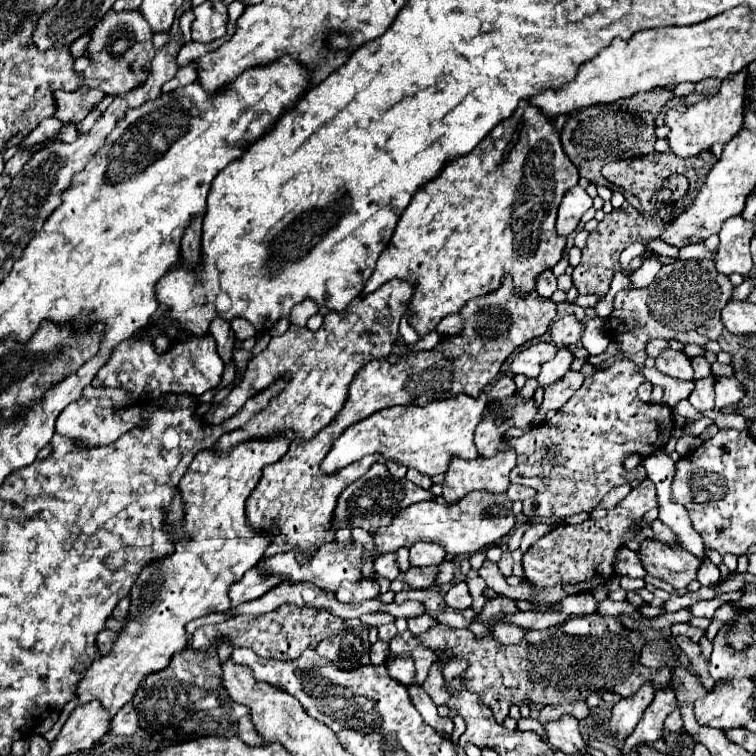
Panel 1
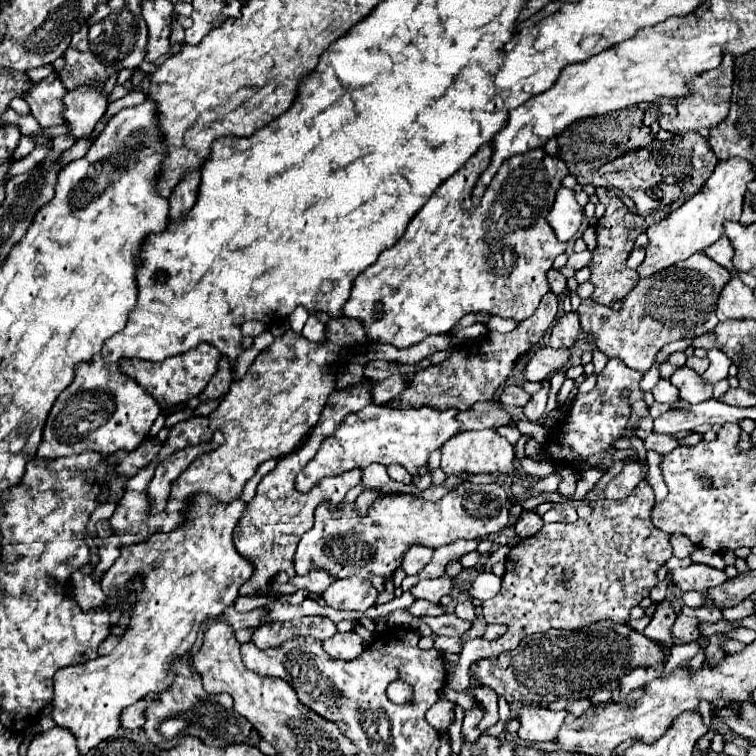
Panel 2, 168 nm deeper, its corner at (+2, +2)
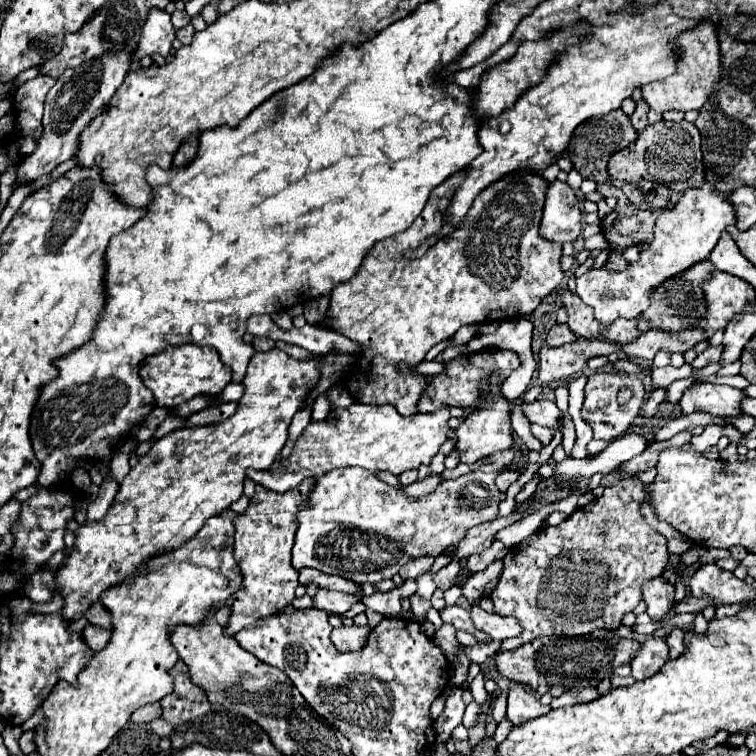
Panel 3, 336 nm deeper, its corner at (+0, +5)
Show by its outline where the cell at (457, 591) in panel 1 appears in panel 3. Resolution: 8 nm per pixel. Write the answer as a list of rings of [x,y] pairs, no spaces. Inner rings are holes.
[[[471,606],[471,620],[475,624],[477,630],[485,632],[491,640],[505,640],[505,638],[513,638],[521,632],[521,626],[517,622],[517,618],[513,616],[499,616],[499,614],[491,614],[481,610],[479,606]]]

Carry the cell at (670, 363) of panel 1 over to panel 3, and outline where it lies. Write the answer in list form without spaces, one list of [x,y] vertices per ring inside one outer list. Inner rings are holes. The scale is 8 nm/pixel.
[[[693,382],[681,396],[679,406],[683,414],[691,414],[695,410],[705,410],[715,416],[735,418],[741,414],[739,402],[745,396],[743,390],[711,384],[711,382]]]

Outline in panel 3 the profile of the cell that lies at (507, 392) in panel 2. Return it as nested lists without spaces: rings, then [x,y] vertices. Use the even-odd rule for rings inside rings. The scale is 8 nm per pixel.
[[[535,400],[535,402],[521,402],[523,414],[541,426],[549,426],[557,430],[557,418],[561,416],[561,410],[557,408],[555,402],[549,400]]]

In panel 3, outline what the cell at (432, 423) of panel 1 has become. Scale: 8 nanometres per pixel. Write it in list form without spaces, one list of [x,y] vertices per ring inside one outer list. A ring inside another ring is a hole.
[[[351,404],[349,408],[337,408],[337,422],[311,422],[301,438],[297,440],[293,454],[289,460],[283,462],[283,468],[277,472],[267,470],[257,474],[257,470],[249,470],[249,478],[265,488],[273,488],[275,492],[285,492],[295,488],[303,478],[321,476],[329,470],[343,468],[343,466],[361,466],[365,470],[389,470],[395,476],[403,474],[405,470],[419,468],[419,464],[429,464],[431,458],[437,454],[439,446],[449,438],[449,406],[433,412],[433,414],[413,414],[401,416],[395,406],[383,404]]]

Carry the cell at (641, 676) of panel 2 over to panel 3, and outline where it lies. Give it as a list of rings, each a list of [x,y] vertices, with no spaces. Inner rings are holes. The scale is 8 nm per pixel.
[[[649,638],[641,646],[641,654],[631,662],[631,676],[633,678],[647,678],[653,676],[657,670],[665,666],[669,660],[669,646],[663,638]]]

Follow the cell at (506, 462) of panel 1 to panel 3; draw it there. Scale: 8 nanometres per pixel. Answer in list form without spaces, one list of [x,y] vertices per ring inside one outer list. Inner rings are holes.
[[[499,398],[495,402],[481,400],[477,410],[471,412],[459,428],[453,430],[455,434],[455,450],[459,452],[459,460],[463,464],[473,464],[485,456],[491,456],[493,452],[509,450],[513,444],[513,430],[511,430],[511,420],[509,420],[509,404],[505,398]]]

